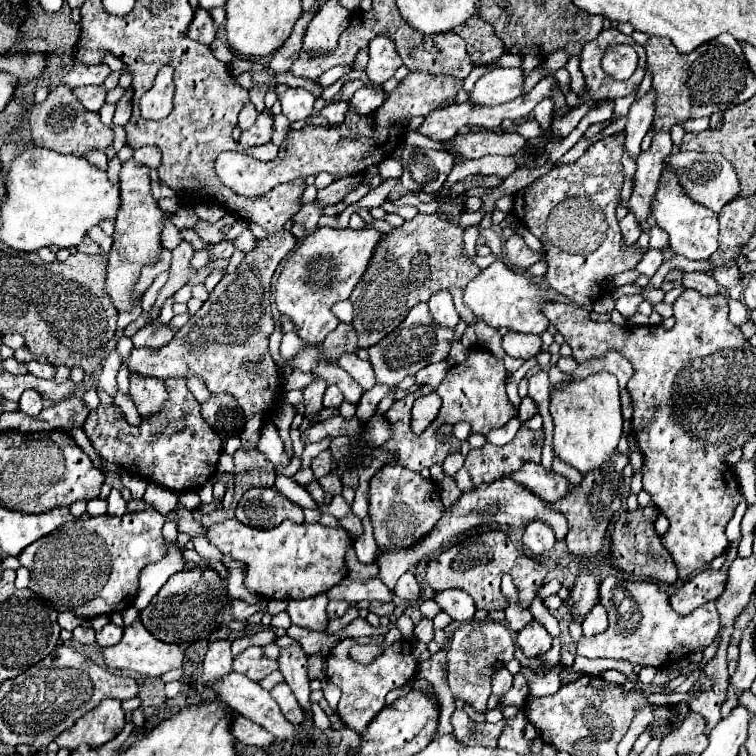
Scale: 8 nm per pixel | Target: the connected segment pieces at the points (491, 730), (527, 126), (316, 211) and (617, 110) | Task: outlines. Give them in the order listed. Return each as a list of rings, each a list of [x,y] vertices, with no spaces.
[[[455,710],[450,721],[458,741],[470,746],[482,745],[488,748],[497,746],[505,724],[505,719],[497,723],[475,722],[463,710]]]
[[[528,120],[520,126],[512,125],[507,132],[518,132],[521,136],[524,136],[526,140],[544,136],[544,131],[540,128],[536,120]]]
[[[312,202],[312,204],[304,204],[304,206],[294,214],[292,222],[302,224],[304,230],[306,230],[306,234],[312,234],[312,232],[316,230],[316,224],[318,224],[318,218],[320,218],[320,216],[322,216],[322,208],[320,208],[316,202]]]
[[[637,88],[633,93],[631,93],[629,96],[618,98],[614,100],[614,112],[613,115],[615,115],[618,118],[624,117],[628,114],[630,106],[635,100],[635,96],[638,92],[639,88]]]

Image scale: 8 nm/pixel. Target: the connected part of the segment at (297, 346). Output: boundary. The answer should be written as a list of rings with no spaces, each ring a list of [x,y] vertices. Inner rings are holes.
[[[286,332],[284,338],[282,338],[282,344],[280,344],[280,354],[282,354],[282,358],[284,358],[284,360],[292,360],[292,358],[304,348],[304,344],[306,344],[306,342],[302,342],[296,332]]]

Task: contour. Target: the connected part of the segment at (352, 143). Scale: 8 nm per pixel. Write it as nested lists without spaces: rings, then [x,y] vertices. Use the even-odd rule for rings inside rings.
[[[412,72],[388,94],[388,100],[372,114],[358,116],[352,106],[348,106],[346,120],[342,124],[290,130],[286,136],[288,144],[280,146],[280,152],[272,162],[262,162],[242,152],[222,152],[216,160],[216,174],[228,188],[242,196],[260,196],[282,182],[316,176],[320,172],[328,172],[336,180],[362,174],[366,168],[378,166],[382,160],[394,154],[394,148],[406,136],[406,124],[412,116],[426,116],[432,110],[450,106],[460,88],[460,80],[448,76],[434,76],[428,72]]]

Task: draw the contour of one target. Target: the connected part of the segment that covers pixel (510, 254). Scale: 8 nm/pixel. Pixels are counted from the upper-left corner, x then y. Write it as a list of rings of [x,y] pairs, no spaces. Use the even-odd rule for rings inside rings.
[[[512,236],[508,242],[506,242],[506,250],[504,250],[504,256],[508,260],[510,266],[518,268],[518,270],[526,270],[528,266],[532,266],[534,262],[540,262],[544,258],[542,252],[536,252],[536,250],[530,250],[524,242],[522,236]]]

